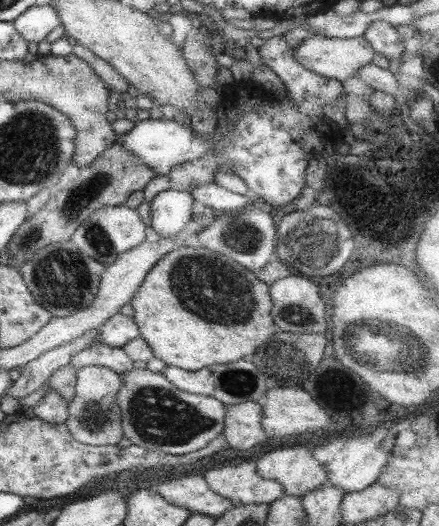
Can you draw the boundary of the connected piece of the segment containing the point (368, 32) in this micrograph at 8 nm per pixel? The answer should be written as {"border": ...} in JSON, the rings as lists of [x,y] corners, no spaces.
{"border":[[[372,20],[372,24],[364,30],[364,39],[372,49],[384,56],[388,61],[398,61],[404,49],[403,39],[396,33],[394,26],[384,20]]]}

